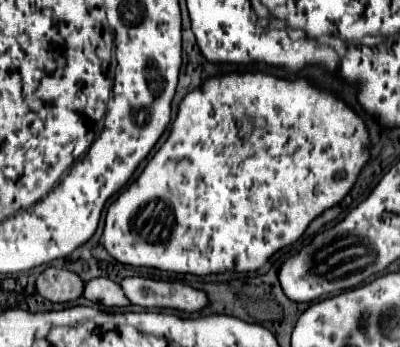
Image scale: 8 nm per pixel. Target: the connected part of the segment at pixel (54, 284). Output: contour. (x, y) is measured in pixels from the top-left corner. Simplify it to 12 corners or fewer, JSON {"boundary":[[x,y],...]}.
{"boundary":[[48,267],[36,291],[52,303],[74,301],[84,281],[66,269]]}

